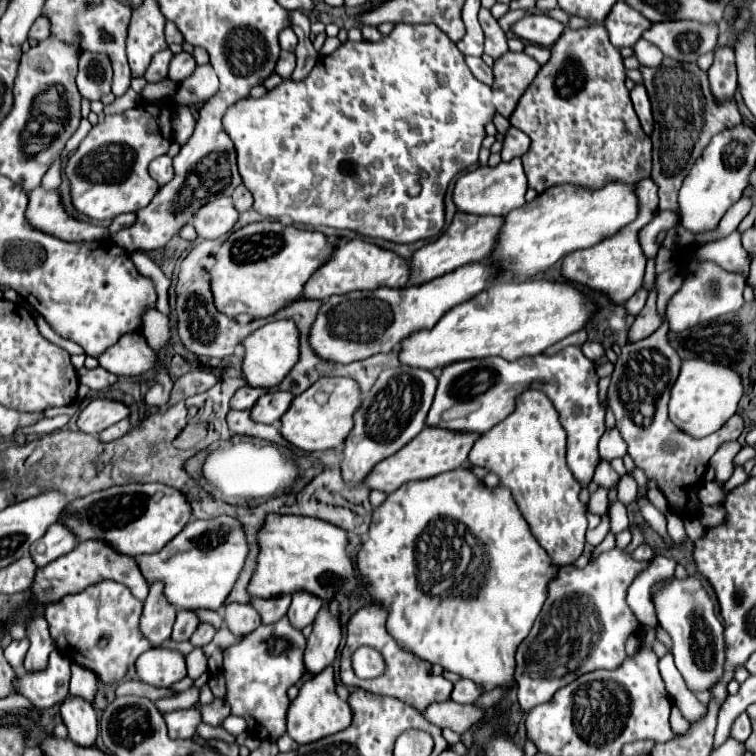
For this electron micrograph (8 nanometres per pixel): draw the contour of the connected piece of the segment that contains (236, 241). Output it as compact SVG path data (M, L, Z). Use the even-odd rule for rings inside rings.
M279 221L251 223L231 233L217 253L217 263L211 269L215 305L229 317L237 317L239 313L271 317L291 301L301 299L303 285L307 285L309 277L329 261L333 251L335 245L319 231L299 231Z

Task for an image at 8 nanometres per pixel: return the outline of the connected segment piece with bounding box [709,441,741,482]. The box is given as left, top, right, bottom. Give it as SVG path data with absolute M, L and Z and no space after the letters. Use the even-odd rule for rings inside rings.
M737 441L723 443L711 457L709 465L715 469L715 481L726 482L733 475L733 457L739 453L741 445Z

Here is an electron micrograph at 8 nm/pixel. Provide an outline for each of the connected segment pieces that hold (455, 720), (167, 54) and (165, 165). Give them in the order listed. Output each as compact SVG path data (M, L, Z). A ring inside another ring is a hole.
M443 701L443 703L435 703L429 705L423 711L423 717L437 725L439 729L449 727L455 733L465 733L467 729L471 729L473 725L479 725L483 719L483 711L475 709L473 705L459 705L455 701Z
M169 49L159 51L159 53L153 57L151 67L149 67L147 73L145 73L147 83L157 83L157 81L167 79L167 71L169 71L169 61L171 61L171 57L173 57L173 53L171 53Z
M163 155L163 157L157 157L151 161L149 165L149 175L159 183L159 185L165 185L173 179L173 159L169 155Z

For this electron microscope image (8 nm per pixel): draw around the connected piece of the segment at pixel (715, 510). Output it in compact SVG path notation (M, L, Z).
M703 507L703 511L699 513L699 521L705 525L705 527L715 527L719 523L725 521L725 509L723 507Z

